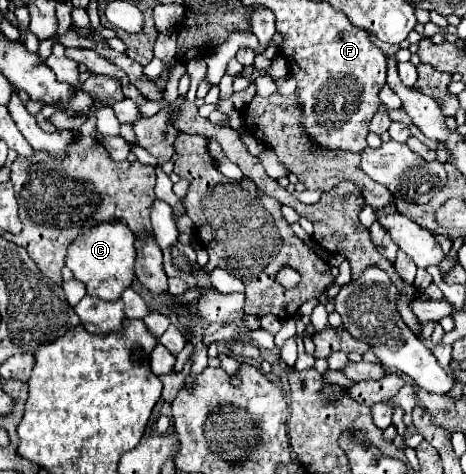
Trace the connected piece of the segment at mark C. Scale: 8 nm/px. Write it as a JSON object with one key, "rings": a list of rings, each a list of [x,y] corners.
{"rings":[[[102,223],[98,229],[90,229],[72,241],[66,255],[66,267],[74,273],[74,279],[86,285],[88,295],[96,295],[106,301],[118,301],[122,291],[134,281],[134,233],[122,223]]]}

